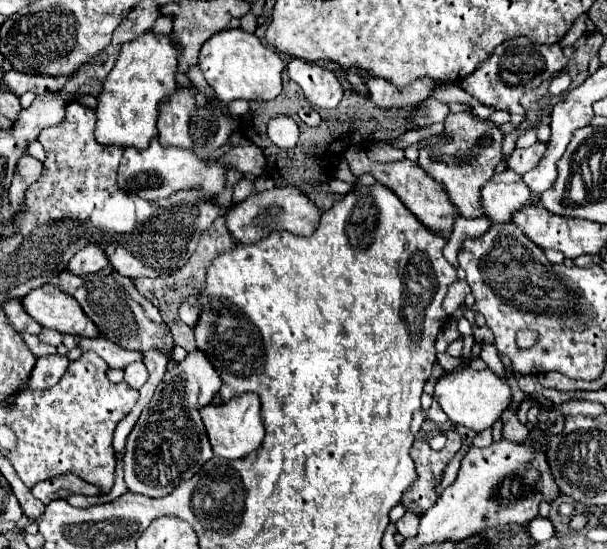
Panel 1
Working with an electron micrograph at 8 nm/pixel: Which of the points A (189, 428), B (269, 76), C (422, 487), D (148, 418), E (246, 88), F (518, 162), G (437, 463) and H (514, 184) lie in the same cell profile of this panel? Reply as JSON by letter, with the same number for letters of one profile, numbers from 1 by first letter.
{"A":1,"B":2,"C":3,"D":1,"E":2,"F":4,"G":3,"H":5}

